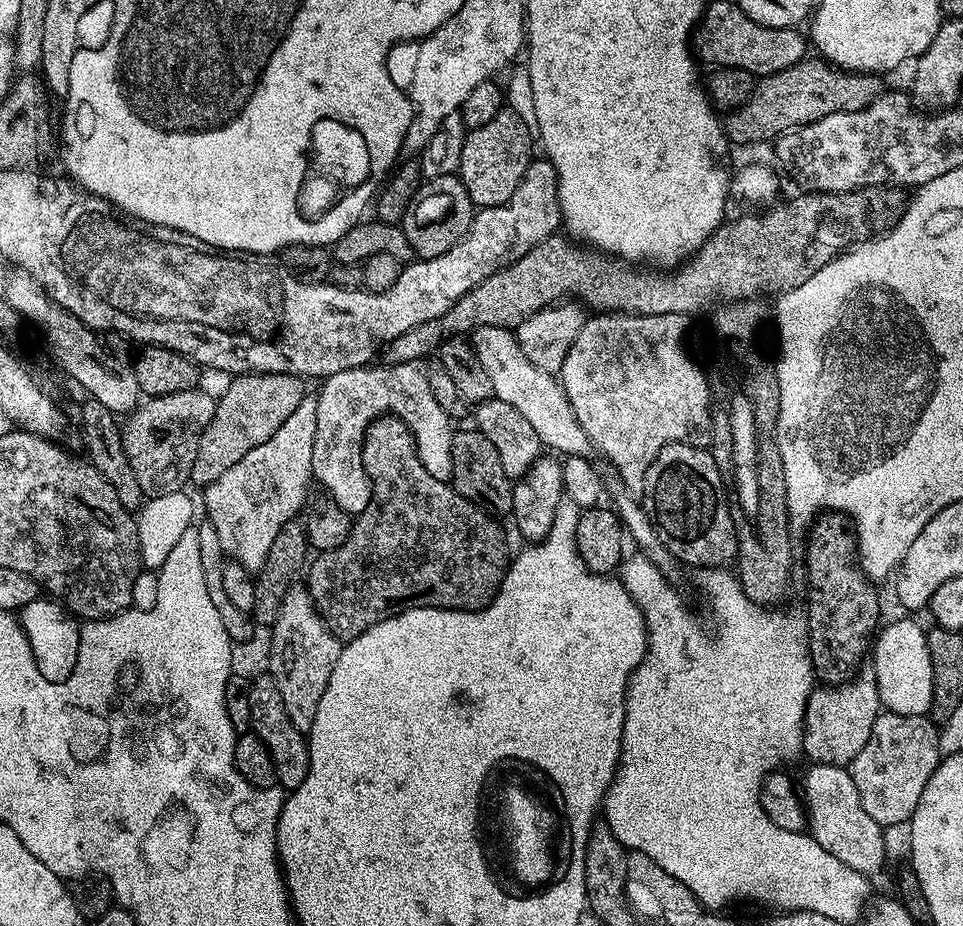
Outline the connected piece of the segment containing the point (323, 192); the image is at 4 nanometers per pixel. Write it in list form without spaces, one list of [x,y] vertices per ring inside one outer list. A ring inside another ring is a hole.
[[[320,119],[313,123],[307,138],[310,162],[316,164],[316,200],[322,202],[329,196],[335,202],[349,190],[365,187],[364,180],[373,179],[371,149],[367,137],[356,122],[338,122],[337,119]]]

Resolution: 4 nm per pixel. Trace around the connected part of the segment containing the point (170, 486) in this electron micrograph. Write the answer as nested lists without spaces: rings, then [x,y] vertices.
[[[199,387],[182,390],[178,394],[153,396],[137,403],[134,411],[123,421],[122,435],[126,458],[130,458],[130,466],[134,469],[134,478],[138,478],[138,486],[143,490],[145,497],[151,498],[164,494],[174,494],[181,491],[192,479],[194,454],[198,454],[198,442],[210,426],[210,418],[214,418],[217,397],[208,392],[200,392]]]

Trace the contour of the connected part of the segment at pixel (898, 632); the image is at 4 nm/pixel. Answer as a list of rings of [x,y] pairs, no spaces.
[[[912,620],[886,624],[879,629],[870,652],[870,668],[876,674],[881,705],[894,714],[928,716],[932,711],[932,663],[925,629]]]

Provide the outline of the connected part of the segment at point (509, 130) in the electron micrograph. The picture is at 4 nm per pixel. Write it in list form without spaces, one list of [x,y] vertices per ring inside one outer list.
[[[504,106],[490,122],[471,129],[465,135],[458,175],[477,209],[505,204],[528,173],[534,159],[534,132],[529,121],[527,124],[524,120],[527,119],[521,113],[513,112],[511,107]]]

